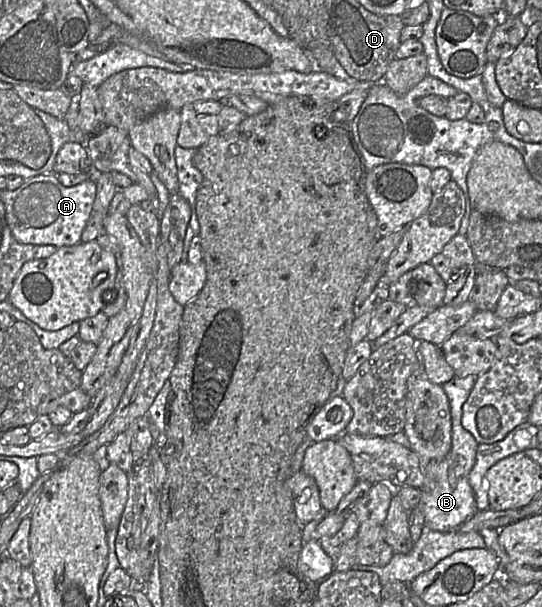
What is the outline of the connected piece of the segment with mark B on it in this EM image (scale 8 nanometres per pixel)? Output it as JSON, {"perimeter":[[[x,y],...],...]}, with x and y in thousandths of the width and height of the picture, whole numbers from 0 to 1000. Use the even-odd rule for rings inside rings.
{"perimeter":[[[882,619],[858,623],[838,621],[817,634],[830,666],[834,695],[834,728],[827,748],[812,758],[784,763],[784,778],[795,789],[795,804],[777,809],[769,832],[782,850],[782,867],[810,875],[830,876],[845,873],[862,857],[882,842],[873,806],[865,796],[865,779],[876,764],[882,730],[875,720],[856,707],[851,697],[852,671],[863,657]]]}

